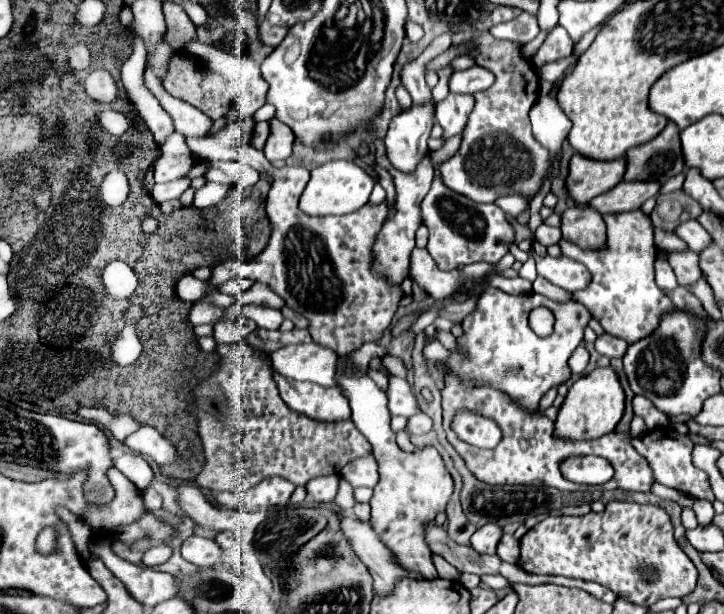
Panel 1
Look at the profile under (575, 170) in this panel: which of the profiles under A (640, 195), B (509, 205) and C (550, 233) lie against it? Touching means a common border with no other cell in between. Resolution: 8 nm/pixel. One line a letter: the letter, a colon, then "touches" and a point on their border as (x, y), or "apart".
A: touches (603, 193)
B: apart
C: apart

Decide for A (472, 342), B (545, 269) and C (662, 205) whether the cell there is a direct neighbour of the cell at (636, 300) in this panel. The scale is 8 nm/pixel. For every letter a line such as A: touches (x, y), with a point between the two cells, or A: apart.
A: touches (583, 306)
B: touches (584, 266)
C: touches (651, 222)

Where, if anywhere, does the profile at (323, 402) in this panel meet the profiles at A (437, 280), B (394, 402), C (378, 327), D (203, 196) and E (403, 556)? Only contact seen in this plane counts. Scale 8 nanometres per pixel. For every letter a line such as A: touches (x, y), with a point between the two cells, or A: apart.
A: apart
B: apart
C: apart
D: apart
E: touches (347, 399)

